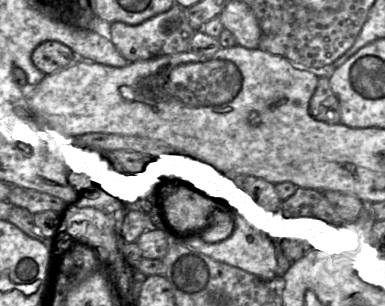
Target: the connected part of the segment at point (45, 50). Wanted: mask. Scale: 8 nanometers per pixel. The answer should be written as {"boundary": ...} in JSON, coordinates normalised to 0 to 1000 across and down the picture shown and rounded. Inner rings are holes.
{"boundary":[[[119,134],[88,160],[81,196],[114,245],[130,245],[197,203],[200,183],[158,141]]]}

